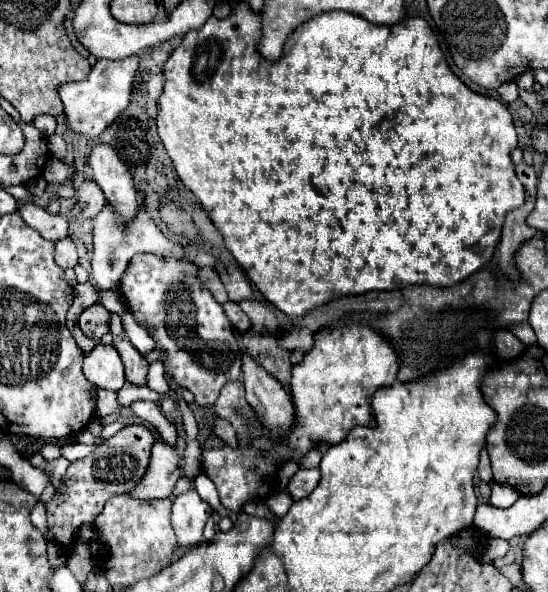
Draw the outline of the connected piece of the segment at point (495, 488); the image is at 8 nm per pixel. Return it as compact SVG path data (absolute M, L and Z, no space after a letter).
M492 483L489 504L497 508L508 508L519 498L520 494L514 487Z

